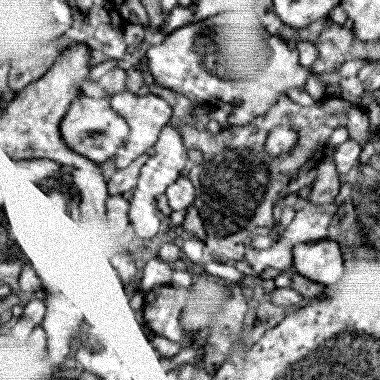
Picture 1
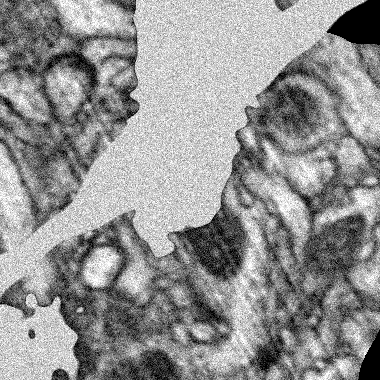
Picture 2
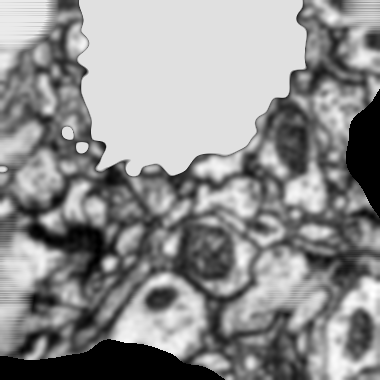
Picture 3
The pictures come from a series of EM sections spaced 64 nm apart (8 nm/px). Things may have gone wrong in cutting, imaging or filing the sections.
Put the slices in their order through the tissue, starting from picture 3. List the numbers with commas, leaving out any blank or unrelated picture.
3, 2, 1

